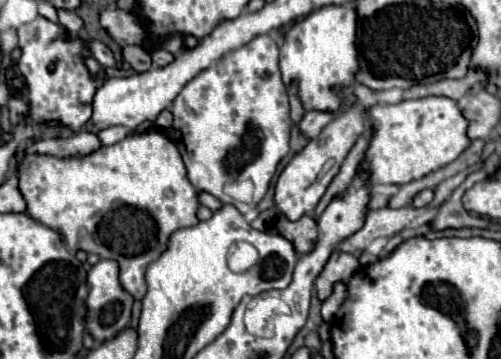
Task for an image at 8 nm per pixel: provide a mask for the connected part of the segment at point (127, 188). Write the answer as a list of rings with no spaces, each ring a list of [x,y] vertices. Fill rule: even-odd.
[[[148,129],[144,133],[130,133],[126,135],[122,141],[118,141],[116,145],[110,145],[110,147],[100,147],[96,149],[94,153],[90,155],[84,155],[84,157],[54,157],[54,155],[34,155],[30,157],[24,167],[20,169],[20,185],[18,185],[20,193],[24,195],[26,199],[26,213],[30,213],[30,217],[34,217],[36,221],[40,221],[42,225],[46,227],[52,227],[52,229],[58,229],[62,235],[64,235],[64,241],[66,241],[66,247],[70,251],[86,251],[86,253],[94,253],[98,255],[100,259],[112,259],[120,265],[120,285],[134,297],[134,299],[142,299],[146,295],[146,281],[144,281],[144,271],[146,267],[156,261],[168,247],[168,241],[170,241],[170,235],[182,227],[192,227],[192,225],[198,225],[198,217],[196,217],[196,211],[200,207],[200,201],[198,201],[198,191],[190,185],[190,181],[186,181],[186,169],[182,165],[182,157],[178,153],[178,147],[174,145],[174,141],[170,139],[170,135],[166,131],[158,131],[158,129]]]

